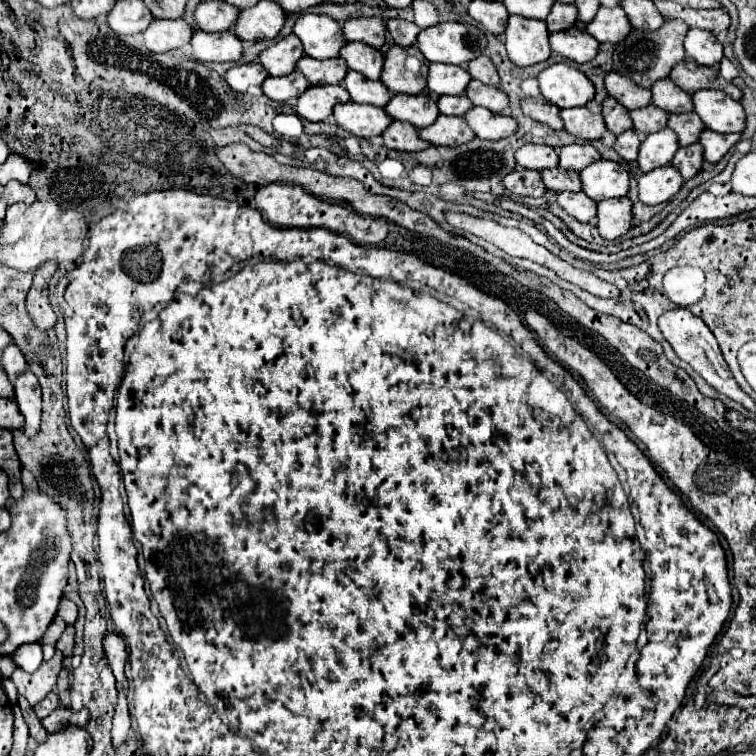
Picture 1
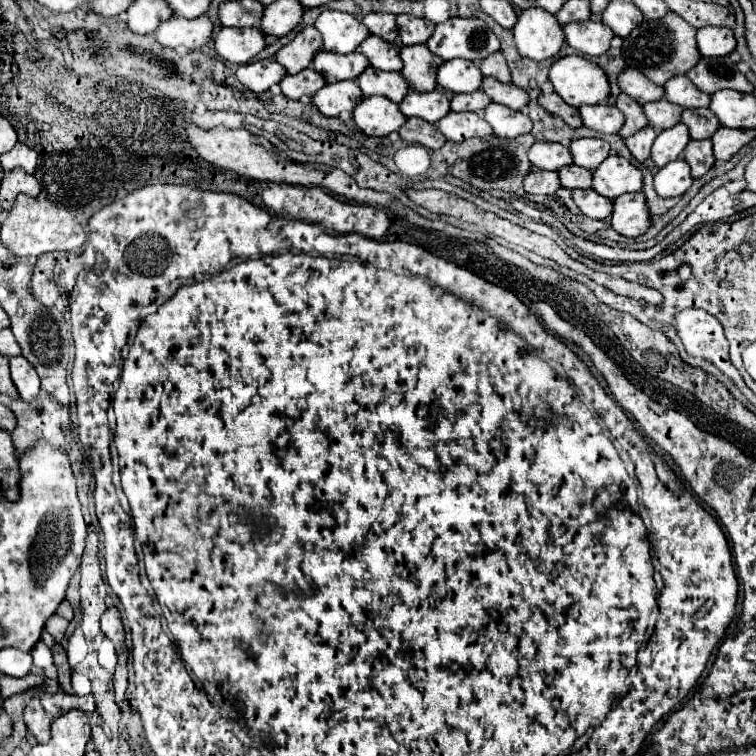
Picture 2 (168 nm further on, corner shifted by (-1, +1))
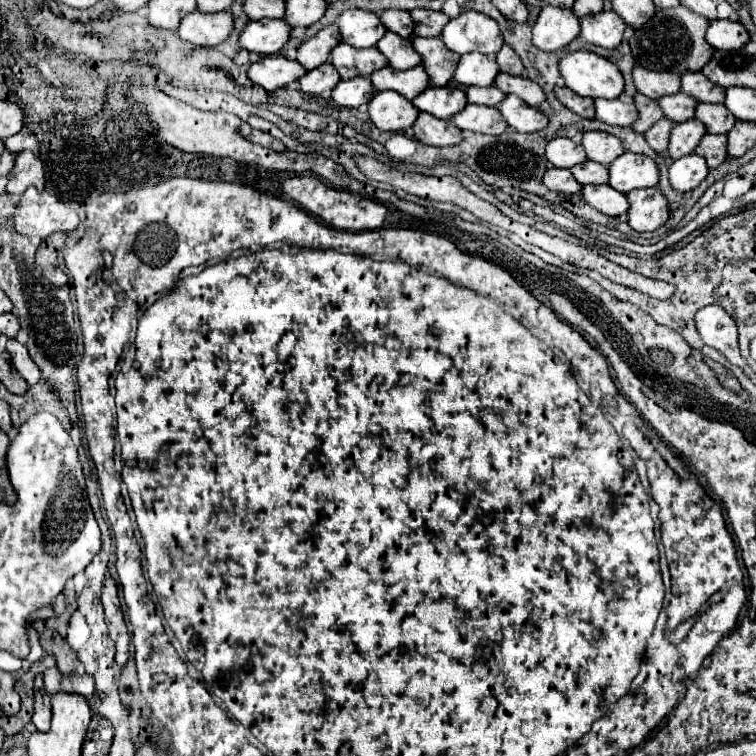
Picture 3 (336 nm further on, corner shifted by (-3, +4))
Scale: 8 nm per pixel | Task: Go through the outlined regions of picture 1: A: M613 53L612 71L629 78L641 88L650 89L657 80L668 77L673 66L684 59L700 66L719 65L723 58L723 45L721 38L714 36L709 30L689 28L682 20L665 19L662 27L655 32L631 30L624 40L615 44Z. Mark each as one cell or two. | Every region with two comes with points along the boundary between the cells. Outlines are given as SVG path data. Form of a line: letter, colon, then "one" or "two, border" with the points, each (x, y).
A: two, border (689, 28), (682, 40), (686, 58)

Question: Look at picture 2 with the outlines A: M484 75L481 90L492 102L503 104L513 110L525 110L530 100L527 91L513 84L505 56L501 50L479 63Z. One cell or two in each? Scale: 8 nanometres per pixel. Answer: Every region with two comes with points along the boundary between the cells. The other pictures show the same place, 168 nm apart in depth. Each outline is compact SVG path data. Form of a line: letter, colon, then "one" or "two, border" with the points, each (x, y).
A: two, border (484, 77), (492, 76), (502, 82), (511, 82)

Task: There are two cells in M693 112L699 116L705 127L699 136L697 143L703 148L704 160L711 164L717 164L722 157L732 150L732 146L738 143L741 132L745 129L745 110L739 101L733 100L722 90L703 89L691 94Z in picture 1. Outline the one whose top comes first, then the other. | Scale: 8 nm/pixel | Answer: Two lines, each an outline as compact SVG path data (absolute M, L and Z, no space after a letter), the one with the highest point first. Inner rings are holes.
M698 90L691 98L693 112L702 120L705 129L720 134L741 133L745 129L744 107L722 90Z
M704 129L697 141L702 145L704 160L717 164L729 150L732 150L732 146L741 140L740 135L741 133L720 134L710 129Z

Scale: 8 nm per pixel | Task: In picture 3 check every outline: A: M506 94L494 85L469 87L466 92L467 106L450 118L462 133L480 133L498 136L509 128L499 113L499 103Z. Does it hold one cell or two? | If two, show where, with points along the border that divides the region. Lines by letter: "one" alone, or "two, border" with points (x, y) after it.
A: two, border (467, 103), (482, 104), (497, 107)

